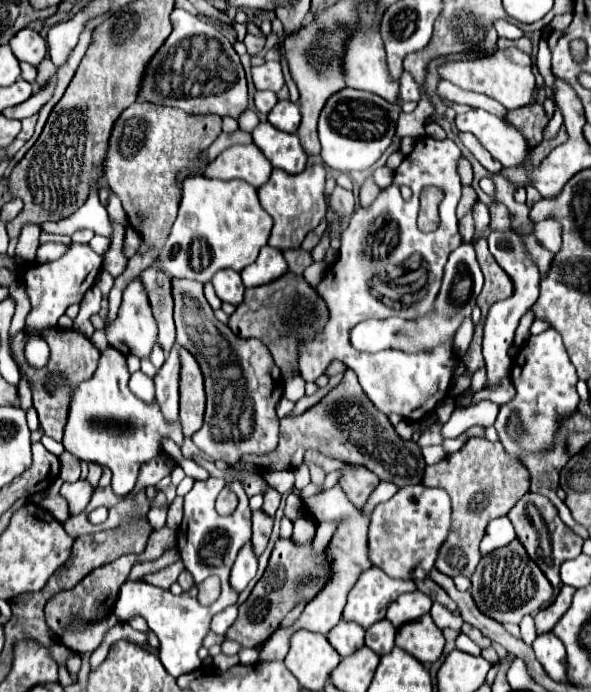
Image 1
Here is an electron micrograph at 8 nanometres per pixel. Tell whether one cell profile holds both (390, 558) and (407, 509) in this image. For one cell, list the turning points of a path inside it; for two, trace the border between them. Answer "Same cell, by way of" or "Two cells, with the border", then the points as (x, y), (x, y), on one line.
Same cell, by way of (393, 532)

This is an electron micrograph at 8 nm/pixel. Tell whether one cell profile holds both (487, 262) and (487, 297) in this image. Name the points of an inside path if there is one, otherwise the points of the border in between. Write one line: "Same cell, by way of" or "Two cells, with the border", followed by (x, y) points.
Same cell, by way of (487, 280)

